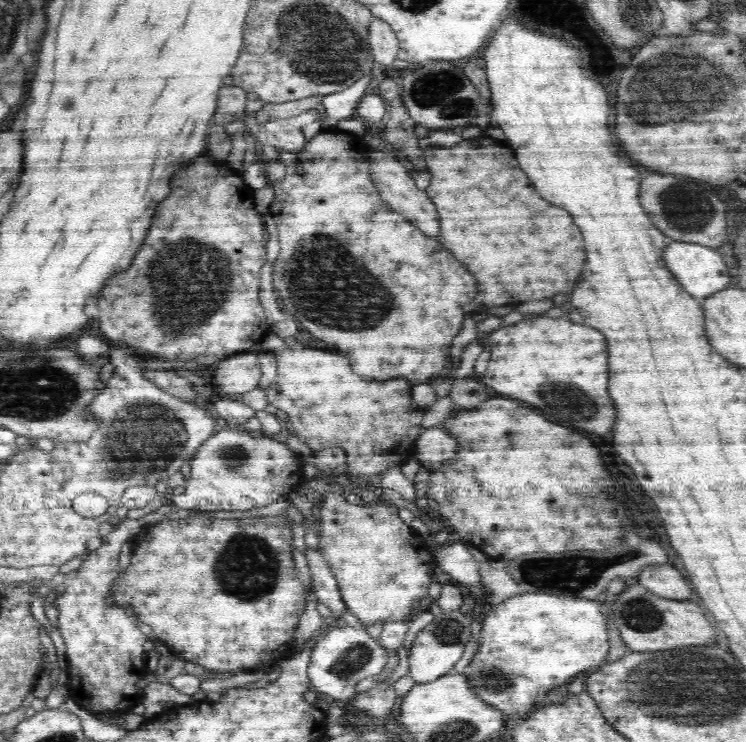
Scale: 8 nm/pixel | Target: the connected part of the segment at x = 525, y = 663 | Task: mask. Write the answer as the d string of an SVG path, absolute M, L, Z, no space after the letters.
M522 592L518 596L511 596L509 600L506 600L503 604L500 604L498 608L490 610L488 616L484 618L482 622L482 646L480 646L480 652L478 656L472 660L472 664L467 666L463 671L466 676L468 676L467 682L473 690L473 694L476 694L477 698L480 698L481 702L488 703L489 707L494 708L497 711L504 712L506 716L512 716L512 714L518 714L518 712L528 712L532 710L536 704L544 705L546 701L544 696L548 690L560 686L560 684L566 684L570 678L574 678L576 674L587 674L589 671L594 670L594 666L600 666L605 663L606 657L608 655L608 650L610 650L610 636L607 624L604 623L604 616L600 613L600 604L596 603L594 600L589 600L586 598L564 598L561 596L556 596L552 593L524 593Z

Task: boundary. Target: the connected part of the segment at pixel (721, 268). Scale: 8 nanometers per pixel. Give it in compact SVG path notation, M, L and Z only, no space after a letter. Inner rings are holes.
M670 241L661 250L661 260L684 287L684 290L699 301L709 296L710 293L714 293L718 289L724 289L730 284L729 270L722 256L715 249L704 245Z

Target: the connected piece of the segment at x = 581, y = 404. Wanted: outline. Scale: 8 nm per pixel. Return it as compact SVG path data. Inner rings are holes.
M530 318L522 320L512 328L496 330L490 336L492 358L486 374L482 374L482 384L490 386L498 394L524 400L538 408L546 420L558 422L566 428L586 430L594 434L608 434L612 428L612 404L608 404L608 356L604 356L604 336L598 330L574 324L570 320L558 318Z

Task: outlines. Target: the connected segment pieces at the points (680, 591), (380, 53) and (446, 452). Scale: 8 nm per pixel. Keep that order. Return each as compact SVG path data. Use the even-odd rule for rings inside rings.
M648 564L641 569L636 581L649 592L669 600L690 600L692 585L673 564Z
M372 18L369 26L369 44L375 62L391 68L400 47L396 33L386 21Z
M440 422L420 434L414 452L426 470L436 469L444 463L449 463L455 453L455 444L452 444L451 436L441 430Z

